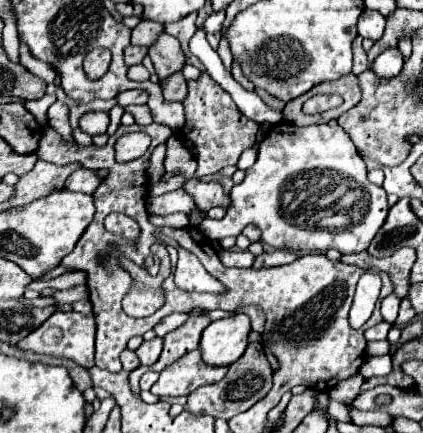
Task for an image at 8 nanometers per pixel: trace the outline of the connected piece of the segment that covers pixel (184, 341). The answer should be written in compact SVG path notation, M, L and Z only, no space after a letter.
M196 315L190 317L184 325L180 325L176 331L168 333L164 337L164 349L160 359L152 365L152 371L162 371L164 367L172 365L174 361L178 361L182 355L198 349L200 343L200 335L204 331L204 327L208 327L212 323L212 319L208 319L206 315Z

